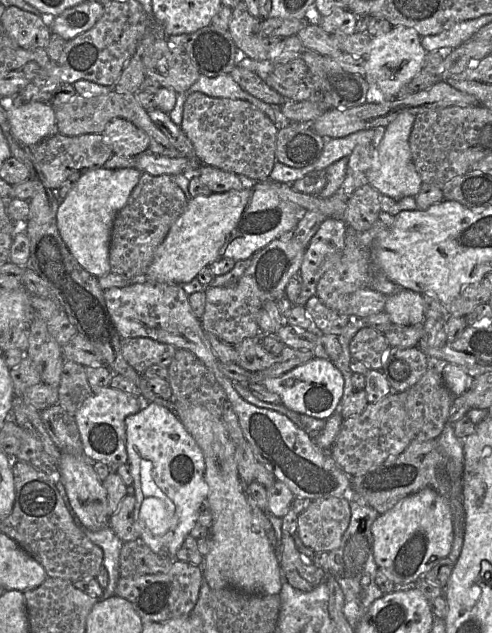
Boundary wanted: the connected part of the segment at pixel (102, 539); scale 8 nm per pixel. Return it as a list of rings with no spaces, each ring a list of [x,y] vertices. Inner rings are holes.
[[[57,482],[55,483],[55,485],[74,523],[80,528],[80,530],[92,543],[96,544],[102,549],[102,566],[106,569],[109,578],[108,586],[106,589],[110,589],[111,596],[115,595],[115,589],[121,577],[119,571],[119,559],[120,551],[122,549],[124,542],[117,537],[117,535],[110,527],[105,527],[98,531],[91,531],[88,528],[86,528],[82,524],[82,522],[80,521],[79,517],[76,515],[74,509],[70,504],[64,484],[62,482]]]

